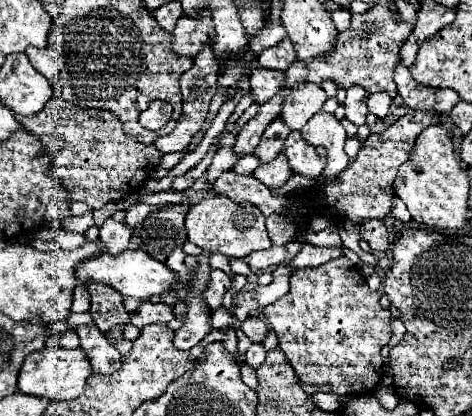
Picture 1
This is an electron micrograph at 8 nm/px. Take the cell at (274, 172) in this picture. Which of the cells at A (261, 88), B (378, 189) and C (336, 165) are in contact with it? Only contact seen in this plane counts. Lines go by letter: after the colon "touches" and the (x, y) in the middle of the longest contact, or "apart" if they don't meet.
A: apart
B: touches (261, 181)
C: apart

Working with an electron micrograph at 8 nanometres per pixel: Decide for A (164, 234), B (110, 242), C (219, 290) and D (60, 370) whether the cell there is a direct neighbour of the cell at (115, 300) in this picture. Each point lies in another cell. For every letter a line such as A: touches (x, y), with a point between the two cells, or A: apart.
A: apart
B: apart
C: apart
D: apart

